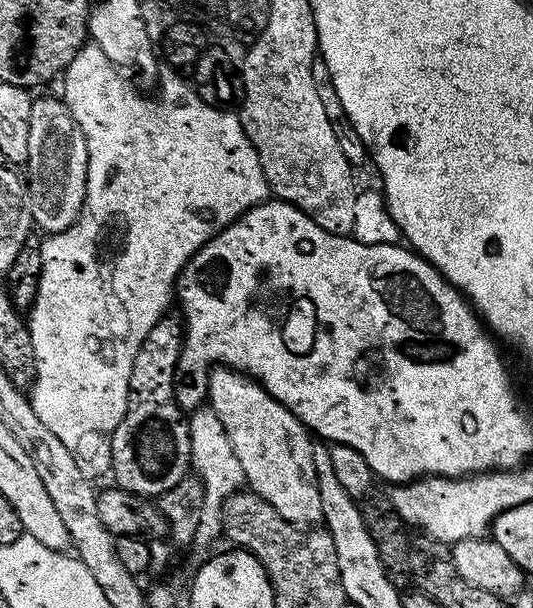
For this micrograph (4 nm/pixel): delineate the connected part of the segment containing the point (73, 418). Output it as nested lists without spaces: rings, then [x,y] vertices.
[[[87,42],[79,50],[79,54],[75,54],[75,58],[71,63],[65,67],[63,73],[63,93],[61,93],[62,99],[65,104],[72,111],[72,116],[76,120],[76,124],[83,130],[85,141],[87,142],[87,186],[85,187],[85,201],[81,207],[81,213],[77,215],[77,221],[71,225],[67,230],[62,232],[55,232],[46,235],[41,240],[41,257],[43,258],[43,266],[41,267],[41,277],[39,278],[39,290],[37,296],[33,299],[33,306],[27,313],[27,323],[29,326],[29,333],[31,334],[31,346],[35,350],[35,362],[37,363],[37,376],[33,380],[31,385],[31,403],[35,414],[39,414],[39,422],[43,422],[43,426],[47,426],[47,430],[51,430],[51,434],[55,434],[55,438],[59,438],[59,442],[63,442],[63,446],[67,446],[67,450],[71,450],[74,454],[82,454],[81,452],[97,452],[97,468],[101,472],[108,473],[110,471],[109,463],[111,462],[111,446],[109,440],[113,437],[113,431],[115,426],[119,426],[119,422],[123,418],[125,413],[125,407],[127,406],[127,398],[129,397],[129,379],[131,378],[131,366],[135,362],[135,354],[139,354],[139,346],[143,346],[143,338],[147,338],[147,330],[151,330],[151,326],[155,326],[155,322],[160,316],[166,315],[167,309],[165,308],[169,304],[169,296],[174,295],[175,285],[178,276],[181,275],[181,269],[184,268],[185,263],[195,255],[211,237],[216,236],[221,229],[227,227],[232,220],[238,220],[241,215],[244,214],[249,208],[255,207],[257,204],[262,203],[270,195],[269,184],[265,180],[265,175],[261,169],[261,163],[257,157],[257,152],[251,146],[251,142],[246,136],[246,132],[242,128],[240,117],[231,110],[213,108],[211,105],[203,102],[198,96],[197,89],[192,83],[185,77],[181,78],[180,73],[173,70],[165,70],[160,73],[157,82],[159,82],[160,94],[149,98],[143,96],[137,92],[133,85],[127,84],[124,76],[118,69],[117,65],[112,64],[107,58],[107,54],[103,54],[103,50],[99,46],[92,42]]]

